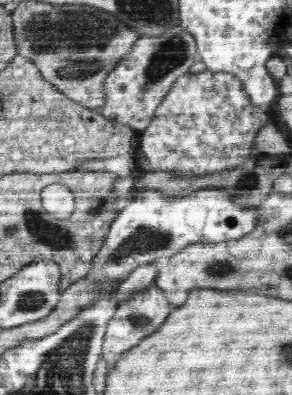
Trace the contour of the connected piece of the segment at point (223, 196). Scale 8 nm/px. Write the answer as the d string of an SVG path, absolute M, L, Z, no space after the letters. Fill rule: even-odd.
M149 187L117 213L89 273L94 273L97 283L101 285L115 279L124 281L137 267L155 262L163 256L173 256L186 246L245 237L259 226L255 206L237 203L235 195L229 190L222 190L222 187L201 188L191 194L166 194L166 191Z

